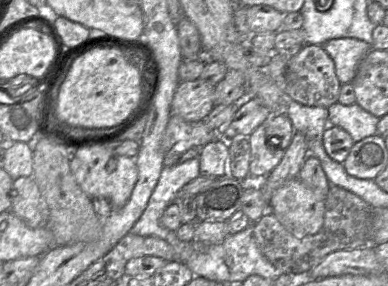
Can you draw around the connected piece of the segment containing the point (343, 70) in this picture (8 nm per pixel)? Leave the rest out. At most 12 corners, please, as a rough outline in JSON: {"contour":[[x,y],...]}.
{"contour":[[336,38],[323,48],[342,85],[353,82],[371,45]]}

